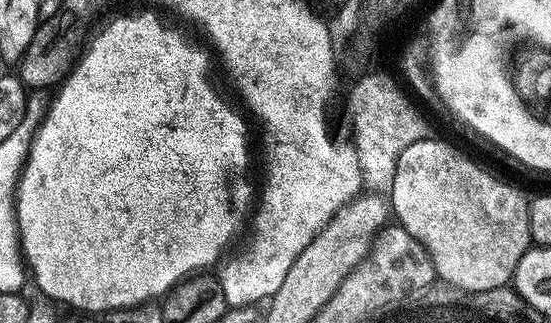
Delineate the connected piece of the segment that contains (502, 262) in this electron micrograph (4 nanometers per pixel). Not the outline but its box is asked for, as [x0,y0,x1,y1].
[391,137,531,289]

